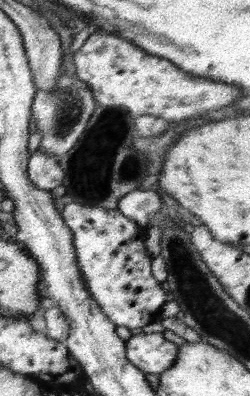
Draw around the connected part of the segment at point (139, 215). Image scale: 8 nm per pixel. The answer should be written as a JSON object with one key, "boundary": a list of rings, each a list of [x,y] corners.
{"boundary":[[[137,188],[120,198],[117,209],[138,224],[138,228],[147,231],[150,218],[146,216],[156,213],[162,206],[162,196],[158,192]]]}

